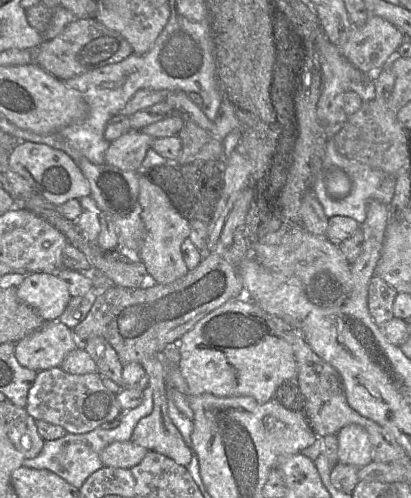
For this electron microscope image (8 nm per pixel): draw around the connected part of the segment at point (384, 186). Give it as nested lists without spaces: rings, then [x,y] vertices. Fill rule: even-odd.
[[[333,137],[327,142],[323,168],[319,172],[314,182],[313,193],[322,206],[324,214],[327,216],[327,218],[334,216],[346,216],[353,218],[361,225],[366,219],[366,205],[368,200],[376,199],[386,205],[389,205],[394,195],[395,185],[395,175],[389,175],[381,170],[374,169],[356,160],[348,159],[339,154],[336,150],[335,140]],[[335,169],[343,170],[349,176],[351,181],[350,193],[342,199],[332,198],[326,189],[326,177],[329,172]]]

